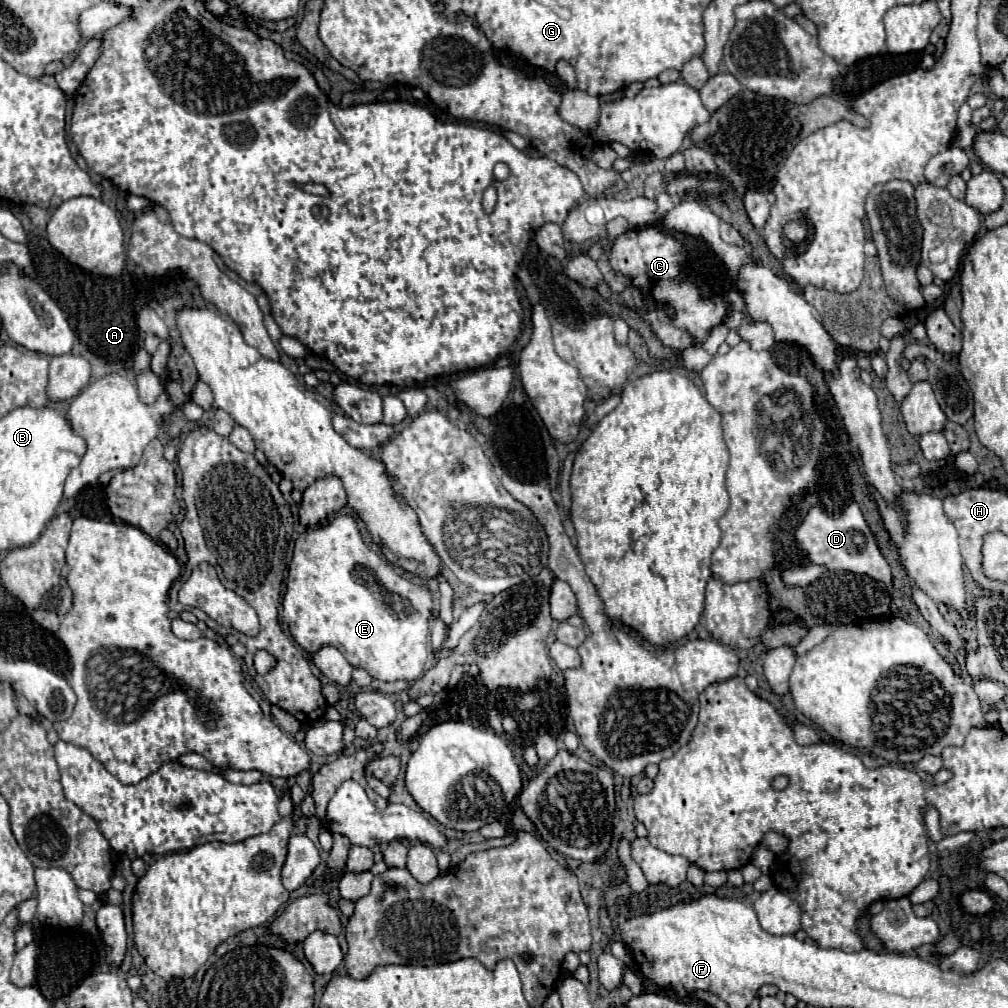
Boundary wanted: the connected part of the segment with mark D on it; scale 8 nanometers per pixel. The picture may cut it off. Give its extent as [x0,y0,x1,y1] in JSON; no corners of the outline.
[795,502,891,584]

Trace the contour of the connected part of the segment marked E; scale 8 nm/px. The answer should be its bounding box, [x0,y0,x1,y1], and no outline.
[283,516,433,682]

